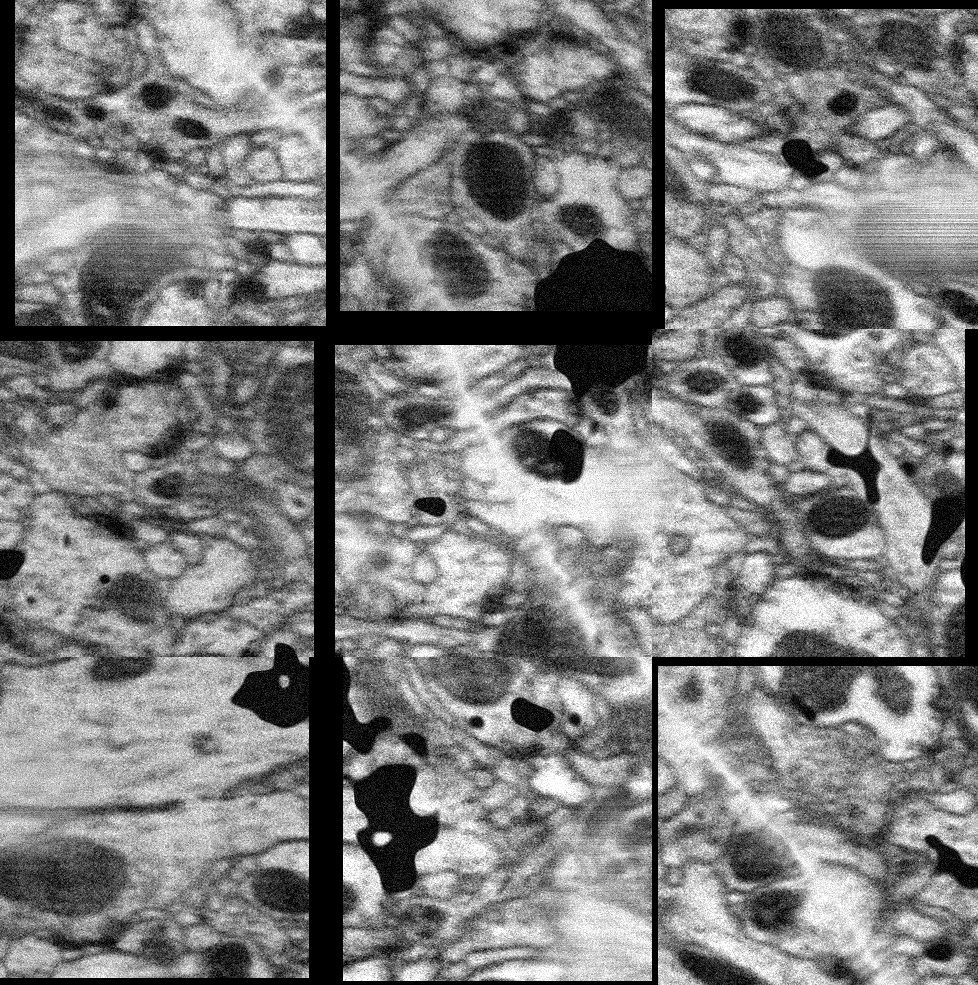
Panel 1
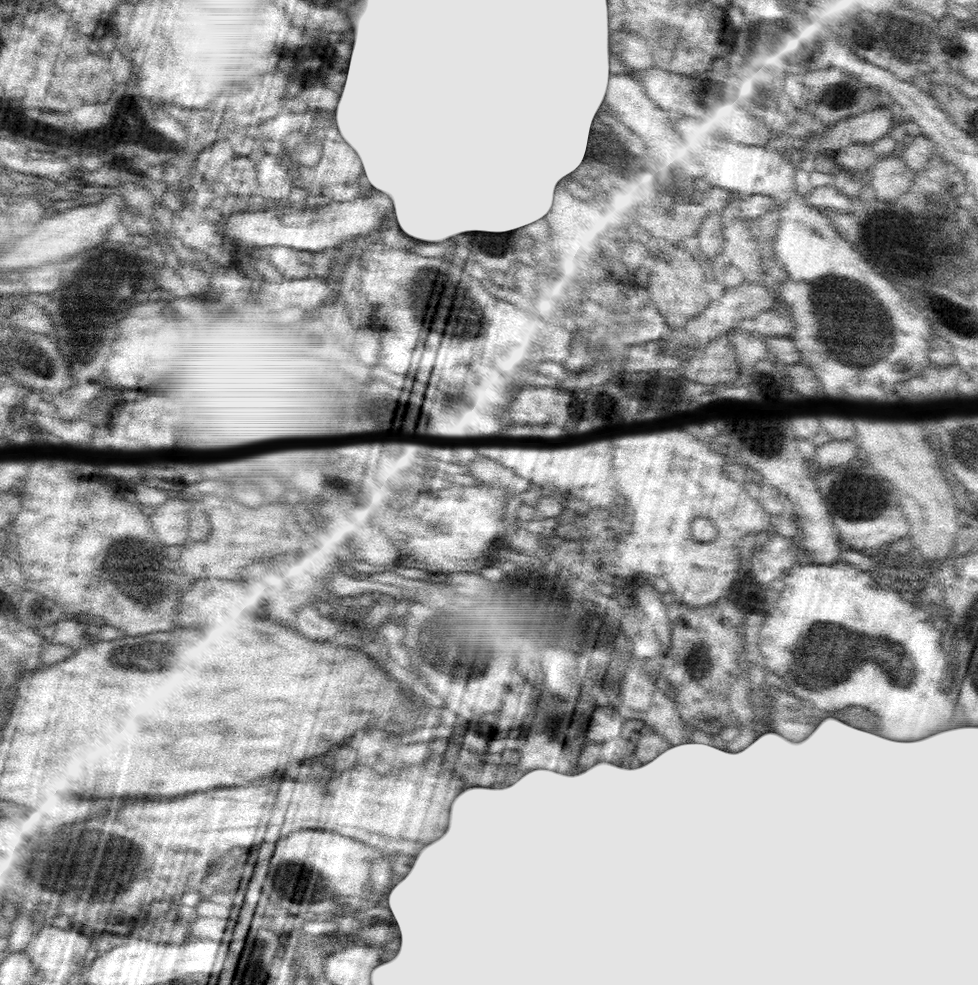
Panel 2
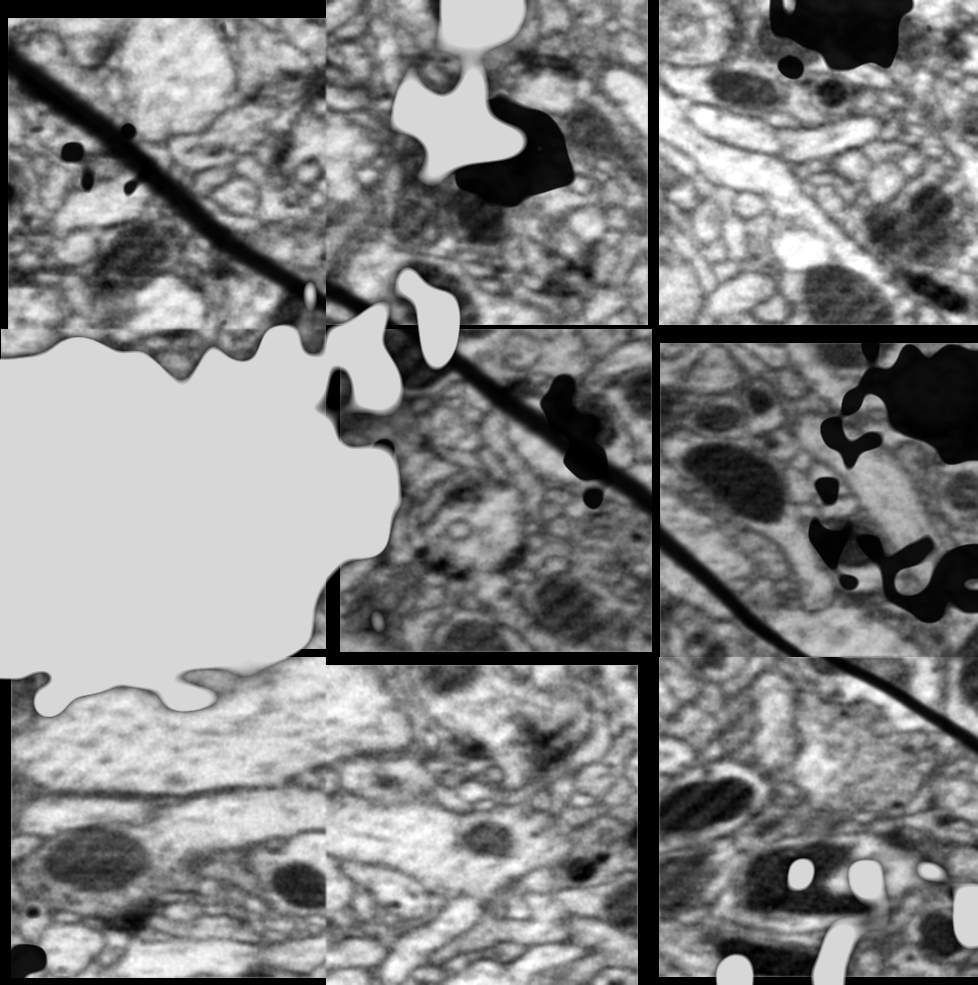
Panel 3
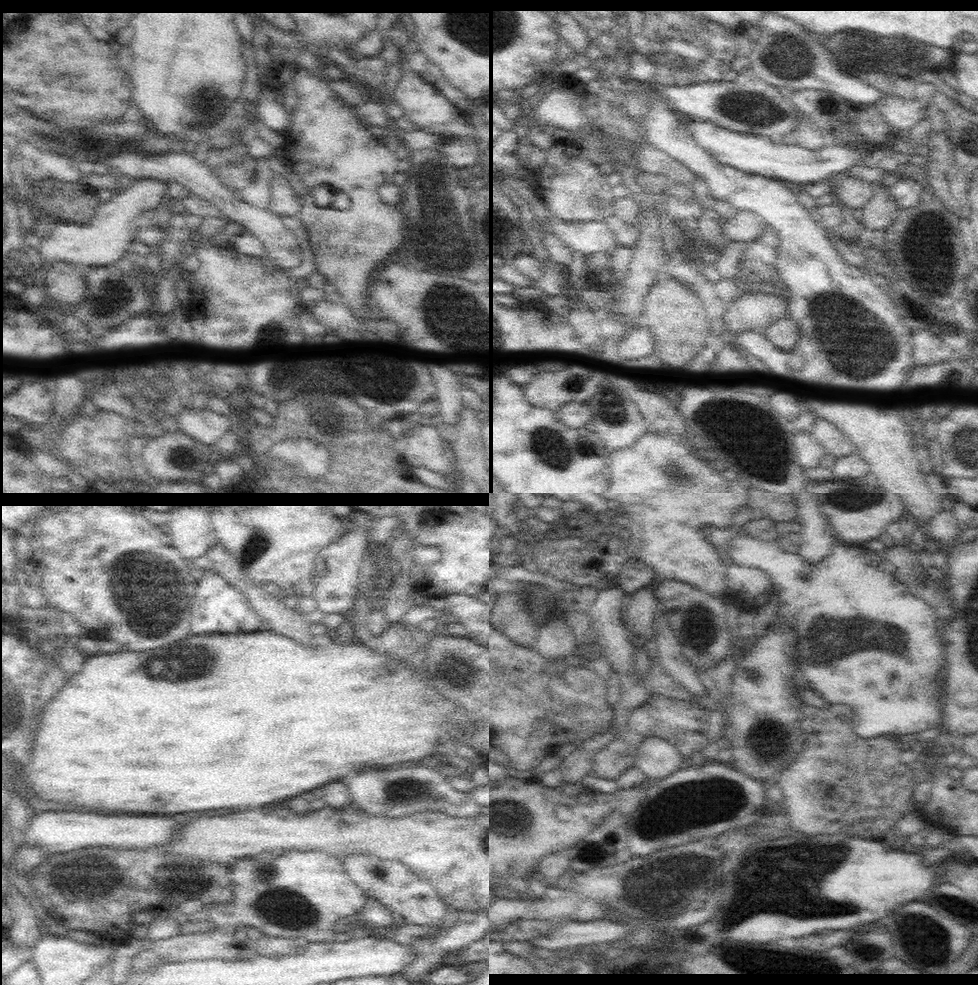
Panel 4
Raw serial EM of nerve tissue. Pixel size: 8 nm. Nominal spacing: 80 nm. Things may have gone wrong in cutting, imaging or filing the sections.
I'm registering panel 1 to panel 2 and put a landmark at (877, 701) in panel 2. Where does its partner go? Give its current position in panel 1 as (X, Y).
(873, 716)

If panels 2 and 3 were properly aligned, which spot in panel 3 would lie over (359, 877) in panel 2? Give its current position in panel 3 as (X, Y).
(341, 895)

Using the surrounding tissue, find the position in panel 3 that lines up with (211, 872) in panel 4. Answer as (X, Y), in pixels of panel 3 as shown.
(222, 852)

